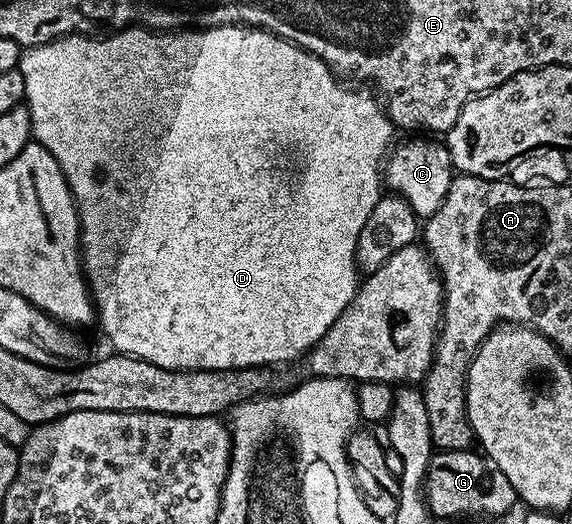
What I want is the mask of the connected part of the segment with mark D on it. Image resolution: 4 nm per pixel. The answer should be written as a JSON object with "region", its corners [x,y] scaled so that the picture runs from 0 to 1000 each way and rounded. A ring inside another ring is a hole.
{"region":[[[399,44],[388,52],[306,59],[269,59],[245,48],[227,48],[213,57],[185,65],[182,71],[117,67],[110,74],[93,74],[66,90],[42,92],[33,126],[44,156],[44,197],[54,216],[58,265],[75,275],[89,292],[89,300],[96,300],[96,307],[103,307],[103,323],[110,323],[110,338],[124,361],[135,393],[135,412],[142,431],[142,508],[149,519],[149,538],[156,542],[156,561],[161,563],[166,580],[168,615],[171,618],[177,615],[177,632],[191,645],[191,655],[198,660],[192,664],[199,672],[227,677],[250,689],[264,689],[264,697],[278,697],[285,704],[301,708],[414,708],[420,700],[512,697],[561,649],[565,635],[572,635],[572,628],[579,628],[579,620],[586,620],[593,597],[600,597],[600,590],[607,590],[607,582],[621,567],[628,546],[624,506],[628,445],[635,439],[642,414],[649,414],[649,399],[656,399],[659,382],[670,370],[670,313],[677,302],[677,290],[689,271],[687,233],[673,218],[671,202],[661,195],[650,172],[598,155],[584,143],[579,130],[563,113],[551,109],[542,97],[528,97],[526,92],[495,71],[476,67],[472,59],[462,59],[458,52],[430,52],[411,44]]]}

